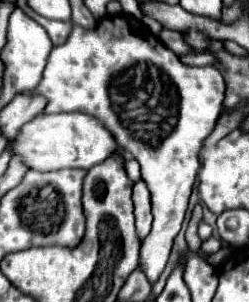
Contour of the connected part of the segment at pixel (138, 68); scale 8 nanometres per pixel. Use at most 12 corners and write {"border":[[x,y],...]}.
{"border":[[142,22],[74,26],[32,92],[100,118],[140,162],[160,278],[222,74]]}

